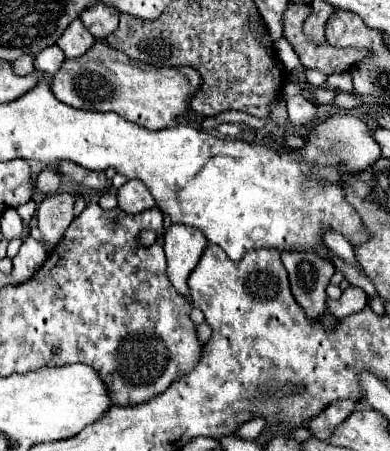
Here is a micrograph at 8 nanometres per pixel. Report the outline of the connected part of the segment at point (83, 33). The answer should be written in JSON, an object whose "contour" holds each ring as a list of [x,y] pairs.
{"contour":[[[74,19],[66,27],[64,35],[58,39],[58,47],[64,51],[66,59],[74,59],[74,57],[84,55],[92,47],[92,43],[94,43],[94,37],[86,31],[86,27],[82,25],[80,19]]]}

